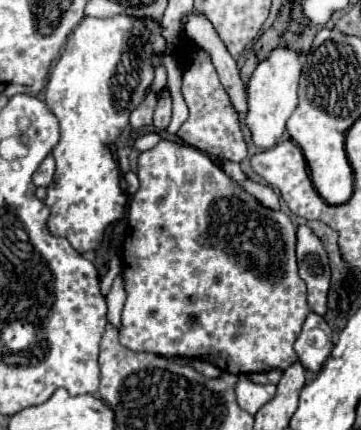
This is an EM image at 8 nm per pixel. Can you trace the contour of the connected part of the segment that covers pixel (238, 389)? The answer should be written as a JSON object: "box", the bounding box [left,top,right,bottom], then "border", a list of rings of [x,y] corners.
{"box":[235,376,275,414],"border":[[[239,376],[235,384],[235,394],[237,404],[249,414],[255,414],[265,402],[275,396],[275,384],[255,384],[249,380],[249,376]]]}

